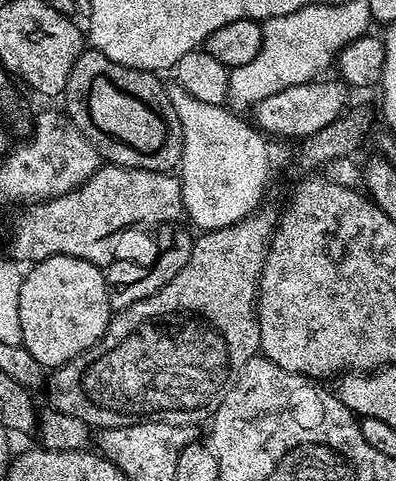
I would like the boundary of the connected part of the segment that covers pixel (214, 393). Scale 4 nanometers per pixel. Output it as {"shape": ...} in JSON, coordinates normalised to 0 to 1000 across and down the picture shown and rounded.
{"shape":[[[652,432],[573,474],[500,484],[487,499],[482,541],[462,549],[442,582],[412,590],[391,615],[293,647],[263,699],[232,723],[131,771],[119,794],[121,842],[255,894],[354,877],[485,888],[497,877],[525,879],[553,840],[563,840],[563,823],[598,796],[614,757],[652,742],[659,723],[649,593],[679,522],[679,497],[705,459],[702,439],[669,435]]]}

